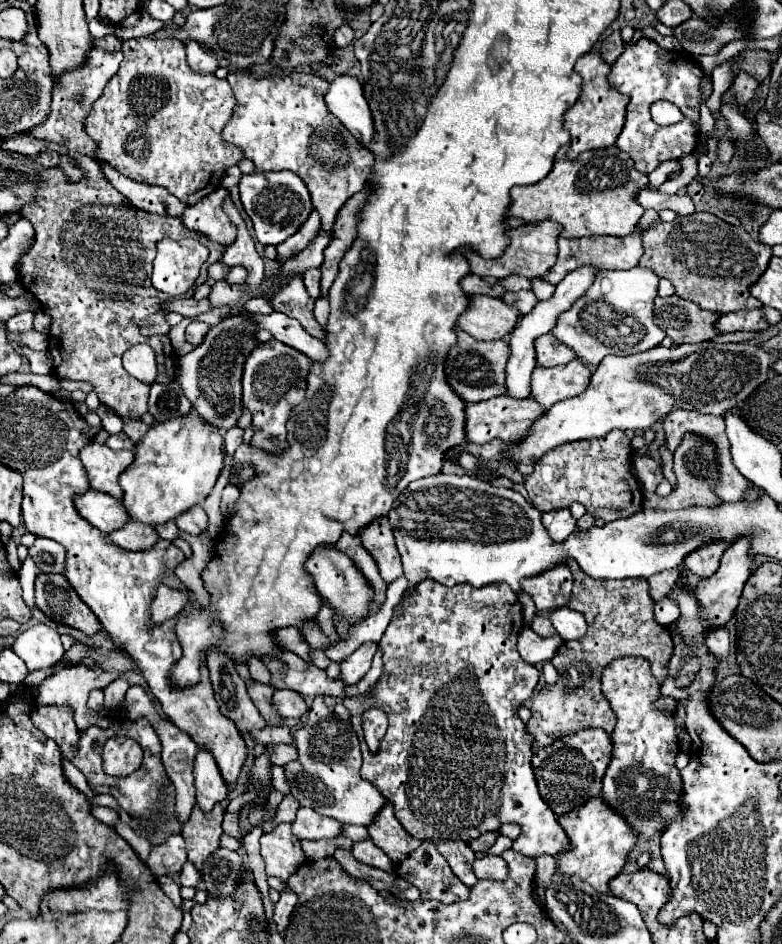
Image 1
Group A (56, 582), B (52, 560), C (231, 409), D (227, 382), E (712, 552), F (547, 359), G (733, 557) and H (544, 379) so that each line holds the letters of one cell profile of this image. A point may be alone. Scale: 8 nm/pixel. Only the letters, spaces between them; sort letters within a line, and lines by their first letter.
A
B
C D
E
F
G
H

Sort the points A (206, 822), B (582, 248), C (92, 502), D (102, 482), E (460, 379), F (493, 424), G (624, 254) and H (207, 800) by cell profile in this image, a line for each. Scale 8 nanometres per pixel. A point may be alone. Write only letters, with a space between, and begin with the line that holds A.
A
B G
C
D
E
F
H

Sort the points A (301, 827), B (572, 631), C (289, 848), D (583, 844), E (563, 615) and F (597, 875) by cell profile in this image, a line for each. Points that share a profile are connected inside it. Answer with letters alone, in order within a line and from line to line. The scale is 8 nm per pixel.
A
B E
C
D F

